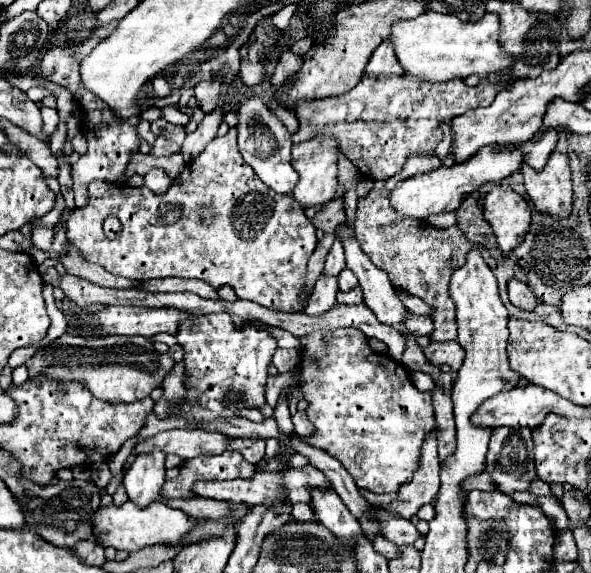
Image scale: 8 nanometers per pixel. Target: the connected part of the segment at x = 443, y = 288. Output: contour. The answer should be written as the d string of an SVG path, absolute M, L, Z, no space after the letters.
M371 190L357 204L355 216L355 238L361 244L361 250L369 256L369 260L387 272L391 284L401 288L413 296L419 296L433 308L433 324L435 332L431 336L417 338L424 349L430 342L443 342L457 338L455 324L455 304L449 298L449 278L453 270L457 270L465 262L465 254L471 250L471 244L463 236L457 226L447 230L433 228L425 220L393 220L393 208L387 200L387 190Z

